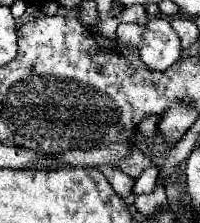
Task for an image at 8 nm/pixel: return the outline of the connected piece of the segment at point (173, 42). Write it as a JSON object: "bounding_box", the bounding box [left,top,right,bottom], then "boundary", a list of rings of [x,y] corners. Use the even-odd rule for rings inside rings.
{"bounding_box":[138,19,180,71],"boundary":[[[152,19],[138,51],[150,71],[166,71],[180,59],[180,39],[166,19]]]}

